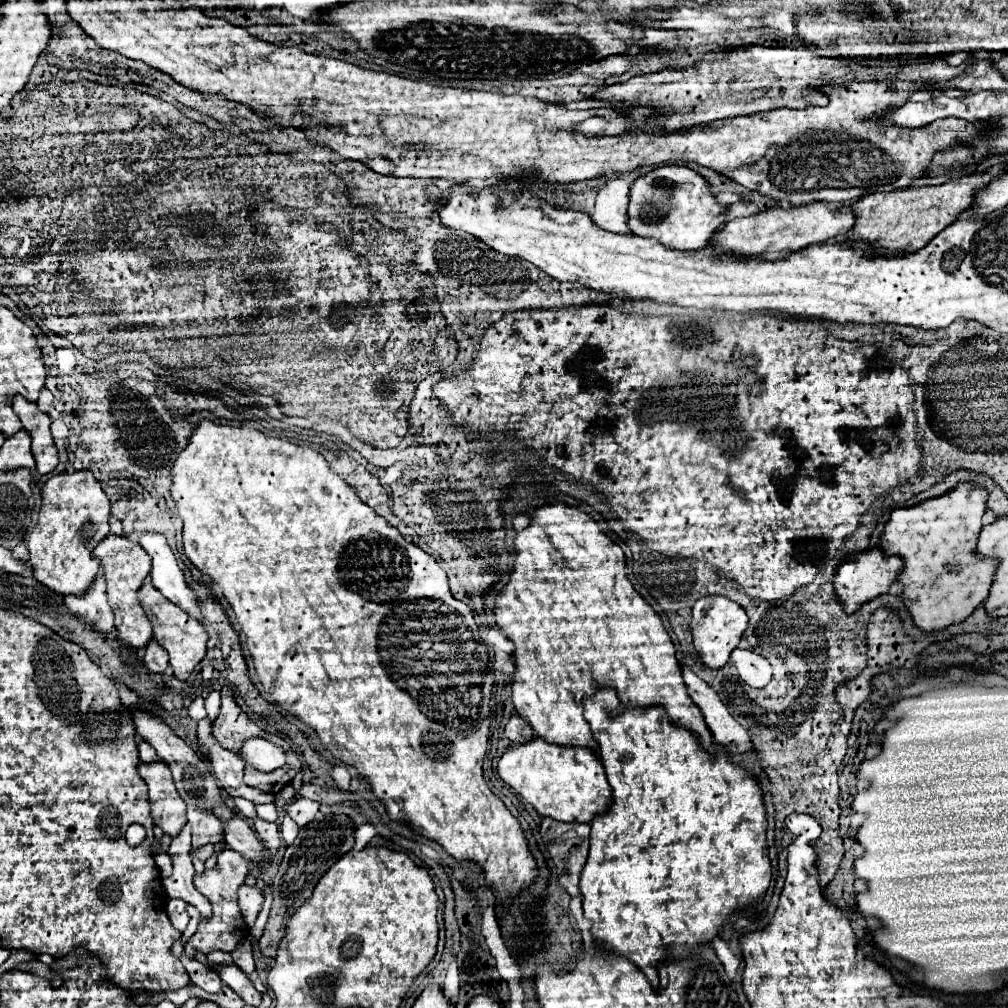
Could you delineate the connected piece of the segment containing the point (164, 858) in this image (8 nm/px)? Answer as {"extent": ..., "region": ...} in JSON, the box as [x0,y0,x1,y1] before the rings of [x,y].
{"extent":[154,852,173,877],"region":[[[161,852],[157,854],[154,859],[155,863],[157,864],[157,867],[159,868],[161,877],[169,877],[173,870],[170,856],[167,853]]]}

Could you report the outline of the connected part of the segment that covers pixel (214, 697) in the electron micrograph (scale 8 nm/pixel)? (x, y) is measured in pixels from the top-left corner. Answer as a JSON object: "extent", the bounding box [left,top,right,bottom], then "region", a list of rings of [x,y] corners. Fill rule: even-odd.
{"extent":[205,690,221,720],"region":[[[211,690],[211,692],[207,694],[207,698],[205,698],[207,716],[209,716],[211,720],[215,720],[215,718],[217,718],[217,714],[219,714],[219,706],[221,706],[221,696],[219,696],[219,690]]]}

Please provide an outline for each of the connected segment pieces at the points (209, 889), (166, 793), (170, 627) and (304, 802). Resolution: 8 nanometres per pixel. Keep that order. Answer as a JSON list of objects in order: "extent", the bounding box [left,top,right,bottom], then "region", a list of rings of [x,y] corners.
[{"extent":[185,848,249,956],"region":[[[225,848],[225,850],[221,850],[217,866],[213,870],[205,870],[203,874],[195,874],[195,886],[205,898],[209,898],[209,902],[213,906],[213,916],[209,920],[203,920],[201,926],[197,928],[197,932],[193,934],[193,938],[187,942],[185,952],[189,956],[193,956],[195,952],[209,954],[213,950],[231,952],[243,940],[247,928],[245,928],[245,922],[243,922],[243,916],[241,916],[241,910],[239,910],[237,890],[245,882],[247,872],[249,872],[249,862],[239,852],[233,852],[231,848]]]},{"extent":[139,760,187,838],"region":[[[155,760],[153,764],[141,762],[139,774],[149,788],[149,804],[155,826],[159,826],[171,838],[177,836],[177,832],[181,832],[181,828],[187,824],[187,814],[169,766],[163,760]]]},{"extent":[139,582,207,680],"region":[[[145,582],[139,592],[139,604],[143,606],[145,614],[149,616],[151,624],[153,624],[153,638],[169,652],[169,664],[173,666],[173,672],[179,680],[187,680],[189,674],[193,672],[193,668],[203,660],[205,656],[205,646],[207,646],[207,632],[203,628],[201,622],[193,620],[191,616],[187,616],[187,612],[183,612],[181,608],[173,606],[161,592],[157,592],[157,588],[151,586],[151,582]]]},{"extent":[287,796,319,826],"region":[[[299,796],[295,802],[291,802],[291,804],[287,806],[289,816],[291,816],[299,826],[305,826],[309,820],[313,820],[315,814],[317,814],[317,810],[319,810],[319,802],[309,800],[309,798],[303,798],[303,796]]]}]

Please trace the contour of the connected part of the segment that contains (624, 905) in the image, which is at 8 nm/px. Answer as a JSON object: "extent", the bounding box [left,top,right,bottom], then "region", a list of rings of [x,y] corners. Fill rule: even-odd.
{"extent":[581,688,771,986],"region":[[[599,688],[593,696],[585,696],[583,700],[583,716],[591,724],[593,738],[599,744],[599,756],[605,766],[607,780],[613,790],[611,804],[607,812],[597,814],[591,820],[591,848],[589,848],[589,858],[587,864],[581,872],[581,898],[583,898],[583,910],[585,918],[591,922],[591,934],[595,940],[603,942],[609,950],[623,954],[627,960],[631,960],[647,978],[653,986],[659,986],[657,978],[657,962],[665,960],[667,954],[673,956],[687,956],[693,952],[697,944],[711,942],[715,934],[719,934],[721,926],[725,924],[727,916],[739,908],[755,902],[765,894],[771,882],[771,862],[767,854],[767,812],[763,804],[763,792],[761,784],[757,778],[745,770],[739,764],[733,764],[729,760],[729,754],[719,748],[717,754],[709,754],[701,744],[699,736],[695,736],[691,730],[677,726],[671,722],[669,714],[665,712],[663,706],[649,706],[649,708],[625,708],[623,702],[619,700],[615,688]]]}

